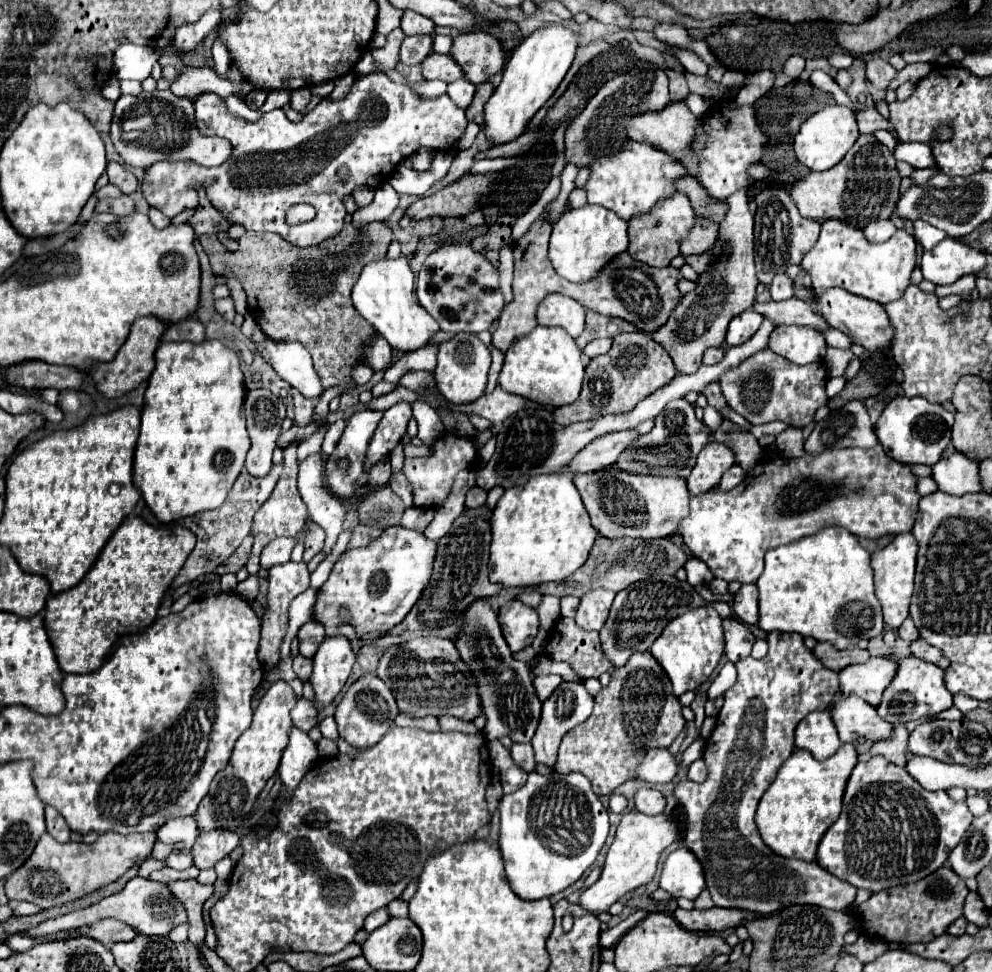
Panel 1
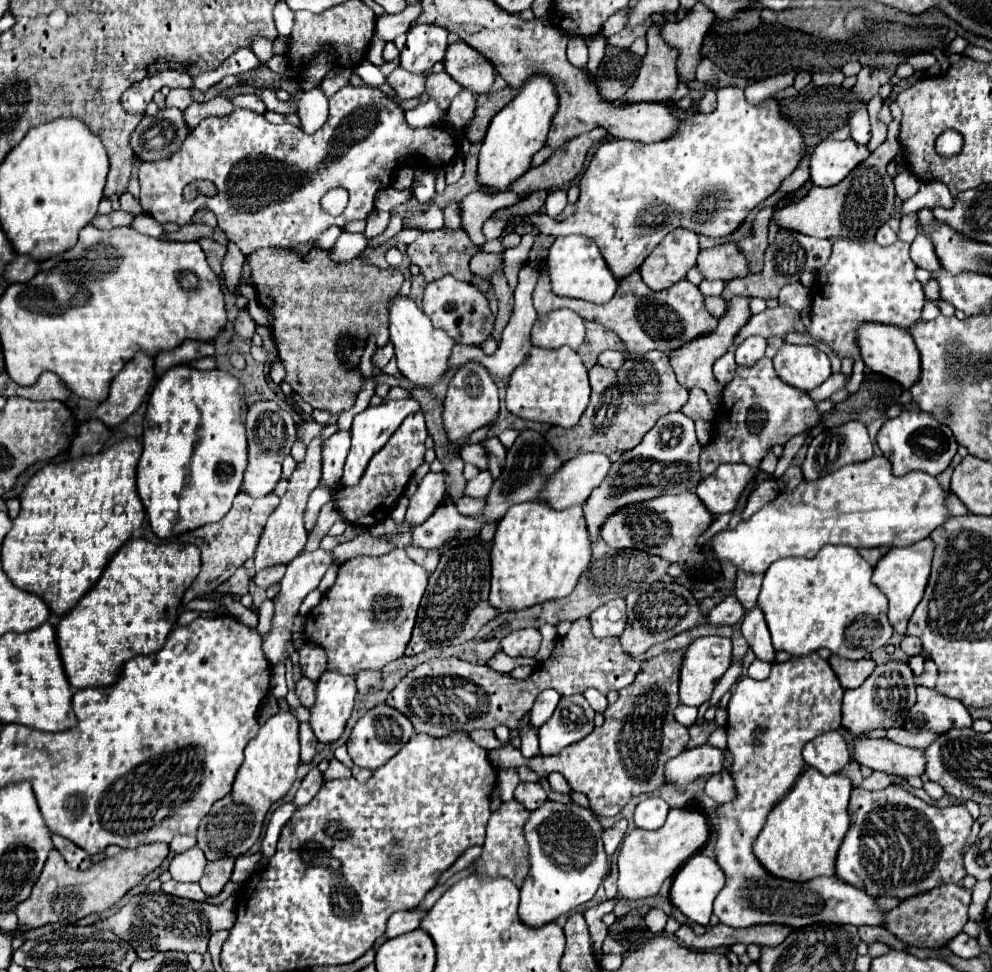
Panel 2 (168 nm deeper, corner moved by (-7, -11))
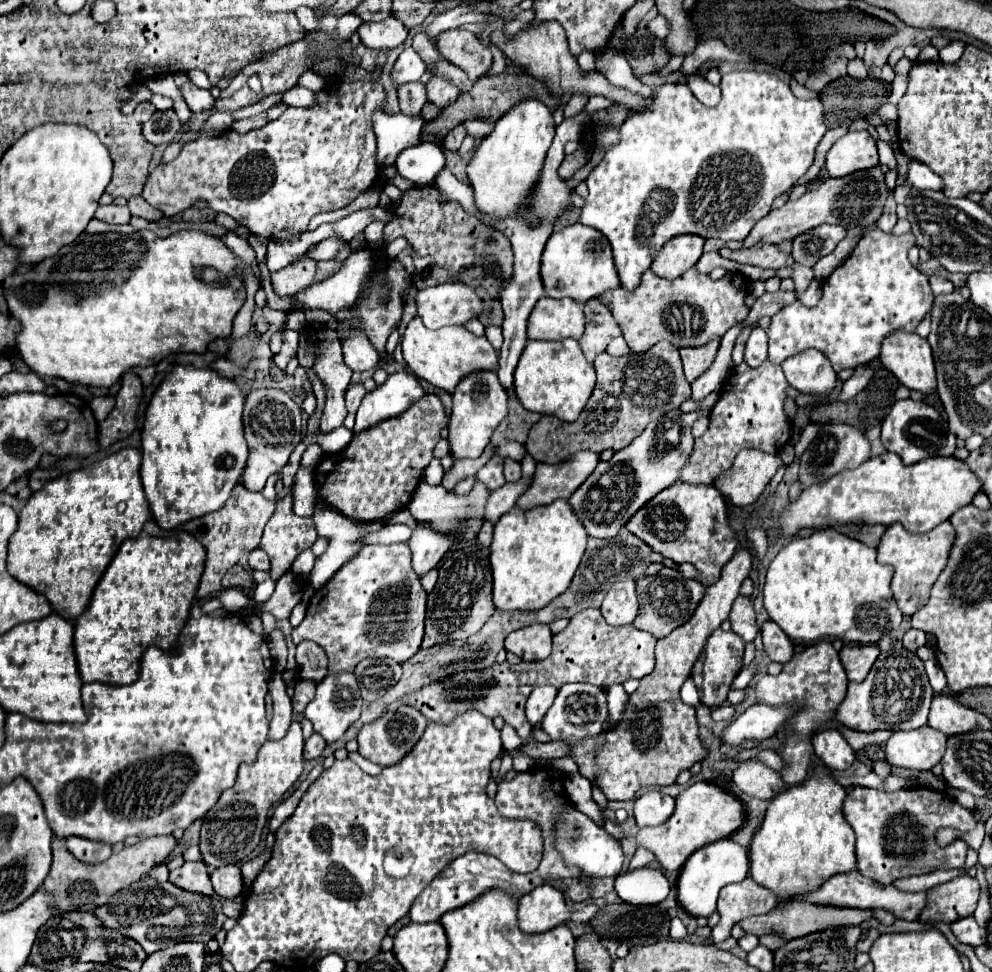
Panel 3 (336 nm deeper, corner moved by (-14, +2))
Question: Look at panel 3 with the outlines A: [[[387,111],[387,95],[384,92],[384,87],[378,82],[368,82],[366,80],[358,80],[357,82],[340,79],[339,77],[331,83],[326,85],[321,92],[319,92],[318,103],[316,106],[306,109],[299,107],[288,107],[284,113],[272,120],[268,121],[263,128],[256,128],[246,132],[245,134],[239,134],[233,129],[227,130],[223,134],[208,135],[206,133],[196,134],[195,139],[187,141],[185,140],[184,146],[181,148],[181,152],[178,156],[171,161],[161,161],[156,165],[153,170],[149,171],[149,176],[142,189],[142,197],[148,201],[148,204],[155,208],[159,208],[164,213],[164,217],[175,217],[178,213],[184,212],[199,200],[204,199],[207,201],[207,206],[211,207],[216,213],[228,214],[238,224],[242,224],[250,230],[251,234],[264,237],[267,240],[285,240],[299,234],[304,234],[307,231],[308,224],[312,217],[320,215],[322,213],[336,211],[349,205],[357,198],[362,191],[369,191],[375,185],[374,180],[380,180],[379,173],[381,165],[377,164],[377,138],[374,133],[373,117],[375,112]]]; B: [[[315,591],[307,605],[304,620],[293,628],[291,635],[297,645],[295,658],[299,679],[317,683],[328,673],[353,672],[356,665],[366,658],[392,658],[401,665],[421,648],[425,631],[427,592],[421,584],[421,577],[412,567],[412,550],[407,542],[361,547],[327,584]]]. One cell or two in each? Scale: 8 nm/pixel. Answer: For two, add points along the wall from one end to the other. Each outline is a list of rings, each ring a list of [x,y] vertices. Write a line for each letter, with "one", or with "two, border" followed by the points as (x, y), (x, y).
A: one
B: two, border (296, 644), (303, 639), (315, 641), (325, 652), (327, 670), (329, 672)

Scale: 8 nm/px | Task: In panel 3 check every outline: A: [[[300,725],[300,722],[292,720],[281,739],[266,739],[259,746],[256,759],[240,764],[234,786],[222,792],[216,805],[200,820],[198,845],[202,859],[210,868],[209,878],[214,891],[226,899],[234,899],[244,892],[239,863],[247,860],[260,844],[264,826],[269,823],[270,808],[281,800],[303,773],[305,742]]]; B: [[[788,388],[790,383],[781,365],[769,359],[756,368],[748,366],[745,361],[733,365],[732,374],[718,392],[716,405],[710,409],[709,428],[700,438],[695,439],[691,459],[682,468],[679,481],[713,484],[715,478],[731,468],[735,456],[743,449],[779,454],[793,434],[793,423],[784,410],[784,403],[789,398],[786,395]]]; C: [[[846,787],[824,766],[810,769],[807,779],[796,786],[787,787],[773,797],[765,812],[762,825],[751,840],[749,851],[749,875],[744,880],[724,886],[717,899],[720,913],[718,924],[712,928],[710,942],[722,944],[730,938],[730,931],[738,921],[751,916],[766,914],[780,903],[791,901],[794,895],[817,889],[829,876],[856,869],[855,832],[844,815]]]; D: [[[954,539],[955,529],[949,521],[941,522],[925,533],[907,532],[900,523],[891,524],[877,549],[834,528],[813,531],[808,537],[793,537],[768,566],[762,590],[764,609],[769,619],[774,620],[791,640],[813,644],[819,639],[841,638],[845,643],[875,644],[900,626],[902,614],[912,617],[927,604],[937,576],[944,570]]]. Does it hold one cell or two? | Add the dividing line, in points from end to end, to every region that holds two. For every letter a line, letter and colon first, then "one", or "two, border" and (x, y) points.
A: two, border (238, 863), (226, 863), (210, 869)
B: one
C: two, border (749, 874), (756, 882), (770, 888), (780, 898), (781, 902)
D: two, border (877, 549), (876, 559), (892, 569), (890, 591), (902, 613)

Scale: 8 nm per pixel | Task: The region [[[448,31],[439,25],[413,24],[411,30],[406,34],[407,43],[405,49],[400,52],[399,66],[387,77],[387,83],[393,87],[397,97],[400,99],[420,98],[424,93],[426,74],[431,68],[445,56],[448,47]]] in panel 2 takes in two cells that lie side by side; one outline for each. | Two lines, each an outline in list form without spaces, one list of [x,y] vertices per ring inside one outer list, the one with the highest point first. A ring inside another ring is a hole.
[[[413,24],[411,30],[406,34],[407,43],[405,49],[400,52],[399,66],[406,71],[416,74],[429,74],[431,68],[445,56],[448,47],[448,31],[439,25]]]
[[[398,66],[387,77],[387,83],[393,87],[400,99],[420,98],[424,93],[426,74],[416,74]]]

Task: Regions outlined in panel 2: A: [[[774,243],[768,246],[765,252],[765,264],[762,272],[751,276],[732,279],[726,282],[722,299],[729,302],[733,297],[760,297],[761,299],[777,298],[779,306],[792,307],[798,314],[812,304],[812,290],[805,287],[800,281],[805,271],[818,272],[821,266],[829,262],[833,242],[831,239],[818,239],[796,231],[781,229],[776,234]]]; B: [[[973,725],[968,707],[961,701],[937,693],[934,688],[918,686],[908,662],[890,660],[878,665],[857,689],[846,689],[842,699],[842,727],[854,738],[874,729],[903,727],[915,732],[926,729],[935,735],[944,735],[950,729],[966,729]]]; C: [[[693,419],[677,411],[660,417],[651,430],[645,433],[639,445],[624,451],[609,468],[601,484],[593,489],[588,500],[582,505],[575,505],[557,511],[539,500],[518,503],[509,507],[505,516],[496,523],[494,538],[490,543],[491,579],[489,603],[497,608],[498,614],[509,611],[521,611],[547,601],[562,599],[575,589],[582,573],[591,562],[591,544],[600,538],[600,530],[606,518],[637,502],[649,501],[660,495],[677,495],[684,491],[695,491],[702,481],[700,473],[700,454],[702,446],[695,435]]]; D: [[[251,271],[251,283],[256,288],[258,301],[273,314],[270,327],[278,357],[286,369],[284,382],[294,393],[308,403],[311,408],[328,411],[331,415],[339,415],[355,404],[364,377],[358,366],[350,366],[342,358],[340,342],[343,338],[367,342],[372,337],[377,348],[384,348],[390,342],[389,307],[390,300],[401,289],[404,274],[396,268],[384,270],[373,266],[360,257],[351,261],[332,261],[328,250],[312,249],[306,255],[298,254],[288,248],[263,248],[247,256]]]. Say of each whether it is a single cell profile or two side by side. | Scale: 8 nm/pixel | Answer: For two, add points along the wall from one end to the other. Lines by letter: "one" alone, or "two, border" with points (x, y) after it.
A: two, border (798, 282), (787, 283), (778, 292), (777, 297)
B: two, border (918, 686), (915, 689), (916, 700), (905, 714), (903, 726)
C: two, border (582, 505), (581, 509), (586, 531), (592, 541)
D: one

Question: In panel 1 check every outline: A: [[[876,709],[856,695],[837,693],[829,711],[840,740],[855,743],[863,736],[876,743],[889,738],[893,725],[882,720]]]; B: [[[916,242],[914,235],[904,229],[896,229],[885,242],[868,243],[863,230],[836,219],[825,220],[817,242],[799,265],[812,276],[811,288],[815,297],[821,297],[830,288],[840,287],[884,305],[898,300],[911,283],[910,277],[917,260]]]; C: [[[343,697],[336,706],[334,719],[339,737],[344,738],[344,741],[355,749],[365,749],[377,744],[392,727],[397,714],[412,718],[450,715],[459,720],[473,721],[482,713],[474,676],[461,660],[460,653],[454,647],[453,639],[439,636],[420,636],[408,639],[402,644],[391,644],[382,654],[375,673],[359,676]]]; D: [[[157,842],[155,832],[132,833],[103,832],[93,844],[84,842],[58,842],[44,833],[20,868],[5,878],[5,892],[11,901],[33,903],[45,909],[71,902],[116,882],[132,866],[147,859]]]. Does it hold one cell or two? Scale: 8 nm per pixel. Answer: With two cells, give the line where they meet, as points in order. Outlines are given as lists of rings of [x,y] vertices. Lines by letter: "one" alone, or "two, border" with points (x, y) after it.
A: one
B: one
C: two, border (374, 674), (390, 690), (399, 713)
D: one

